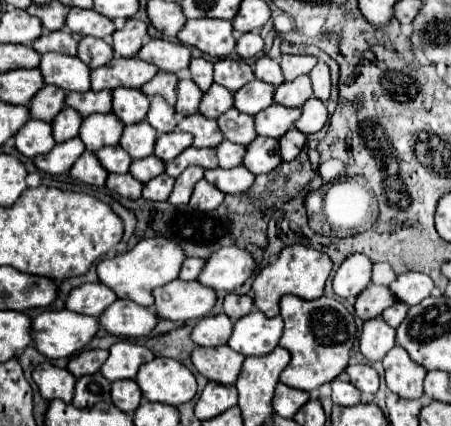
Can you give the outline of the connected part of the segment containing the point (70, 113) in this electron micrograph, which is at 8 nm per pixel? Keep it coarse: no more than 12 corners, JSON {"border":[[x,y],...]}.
{"border":[[64,107],[52,121],[54,141],[76,137],[82,117]]}

